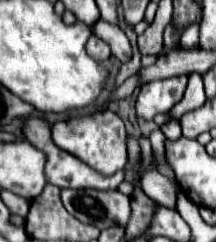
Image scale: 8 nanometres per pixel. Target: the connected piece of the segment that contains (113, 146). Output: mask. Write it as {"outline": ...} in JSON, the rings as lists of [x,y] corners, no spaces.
{"outline":[[[98,111],[94,115],[86,115],[86,117],[70,117],[66,121],[56,121],[52,125],[52,141],[76,155],[78,159],[82,159],[86,165],[90,165],[92,169],[96,169],[102,175],[110,175],[112,171],[120,171],[126,165],[126,129],[122,119],[112,113],[112,111]]]}

